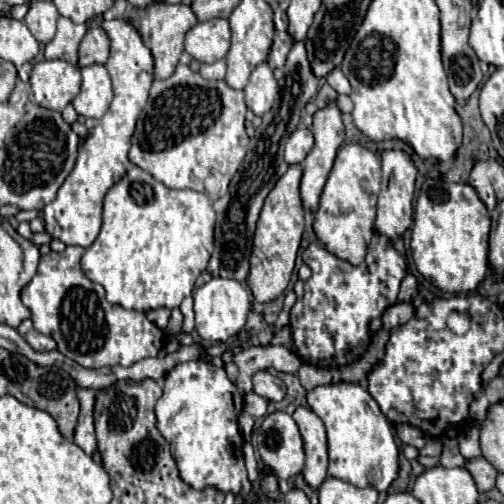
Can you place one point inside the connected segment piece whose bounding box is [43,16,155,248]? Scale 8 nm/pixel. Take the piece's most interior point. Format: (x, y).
(74, 217)

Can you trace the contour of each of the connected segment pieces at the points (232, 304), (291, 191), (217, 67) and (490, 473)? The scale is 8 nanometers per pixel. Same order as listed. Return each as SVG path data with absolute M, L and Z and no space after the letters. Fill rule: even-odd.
M211 278L207 284L193 292L195 300L195 330L203 340L209 342L227 342L239 334L239 330L247 322L247 314L251 308L249 294L241 282L229 278Z
M299 164L289 166L285 176L281 176L275 188L269 192L265 206L261 210L253 240L251 272L247 278L247 284L257 302L273 302L277 296L283 294L283 290L291 280L303 234L303 206L299 198L299 182L301 182L301 166Z
M217 60L213 64L201 64L199 74L205 80L221 80L221 78L225 78L225 60Z
M485 458L471 460L467 464L467 470L471 472L479 492L489 492L491 488L495 488L495 476L497 476L497 472L495 472L495 468Z

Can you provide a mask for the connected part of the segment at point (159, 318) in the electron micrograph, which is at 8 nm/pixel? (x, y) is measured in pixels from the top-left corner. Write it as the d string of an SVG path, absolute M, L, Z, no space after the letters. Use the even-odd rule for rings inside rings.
M157 308L157 310L149 310L149 312L147 312L147 318L149 318L155 326L159 326L161 330L167 328L169 316L171 316L171 310L169 310L169 308Z

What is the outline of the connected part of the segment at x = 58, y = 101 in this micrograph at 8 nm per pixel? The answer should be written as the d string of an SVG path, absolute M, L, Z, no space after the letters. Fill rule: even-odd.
M43 60L33 66L31 90L35 104L61 112L81 90L81 72L67 60Z

